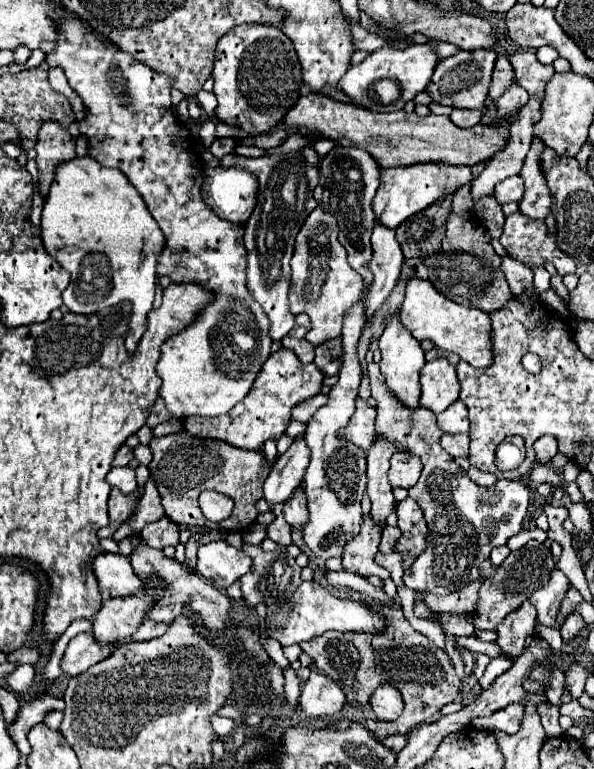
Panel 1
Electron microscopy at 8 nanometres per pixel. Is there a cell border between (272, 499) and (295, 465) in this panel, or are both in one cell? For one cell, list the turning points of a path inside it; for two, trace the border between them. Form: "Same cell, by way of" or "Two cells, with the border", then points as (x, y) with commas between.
Same cell, by way of (275, 498)

